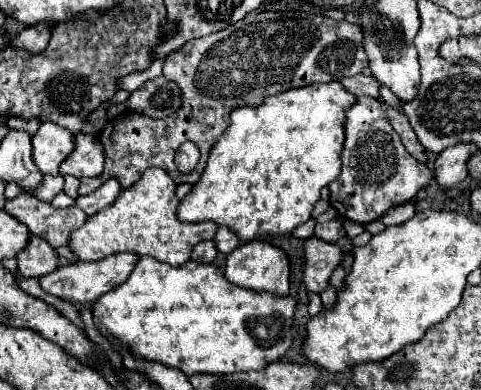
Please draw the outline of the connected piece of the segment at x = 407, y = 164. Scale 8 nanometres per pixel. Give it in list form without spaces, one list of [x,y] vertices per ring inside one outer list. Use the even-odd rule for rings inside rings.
[[[361,96],[347,110],[341,160],[341,174],[329,184],[329,202],[343,218],[359,224],[379,220],[393,204],[399,206],[409,202],[433,180],[433,172],[427,168],[427,164],[421,164],[411,158],[411,154],[407,154],[399,134],[393,130],[391,122],[387,122],[387,114],[383,114],[383,104],[371,96]]]

